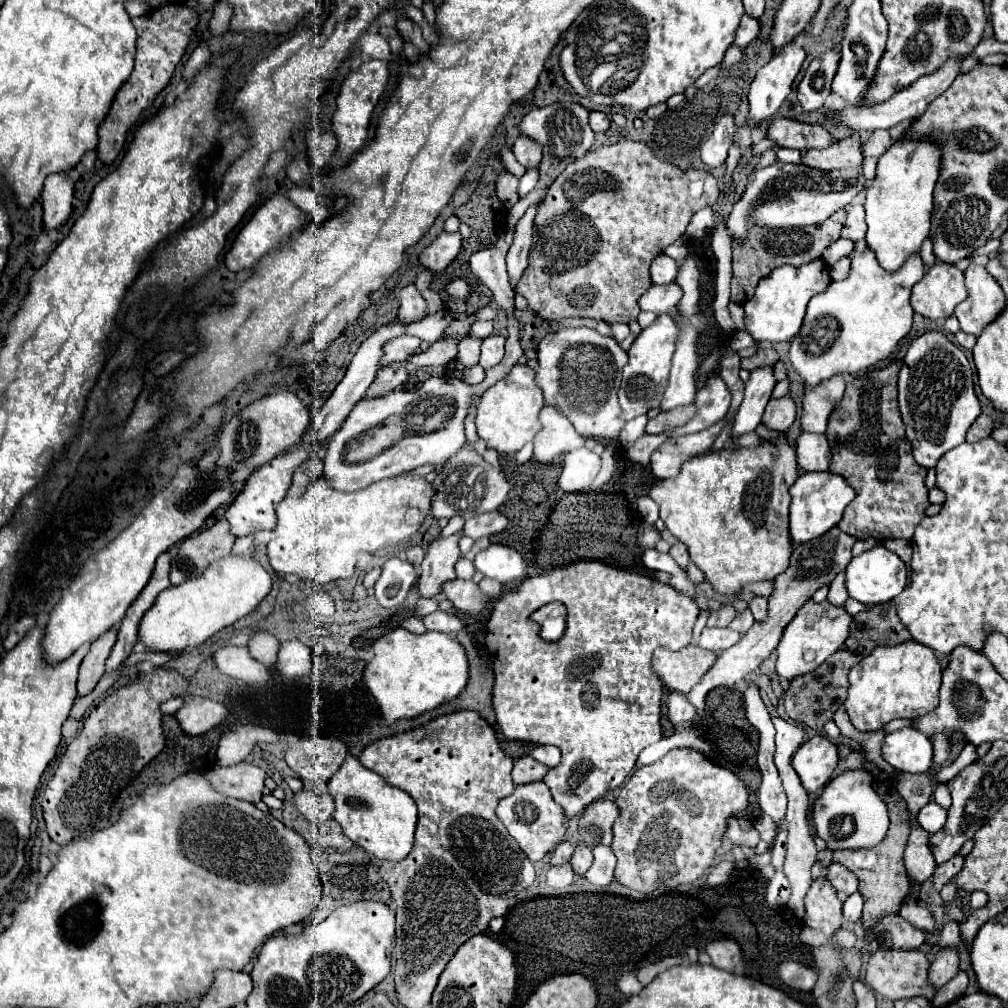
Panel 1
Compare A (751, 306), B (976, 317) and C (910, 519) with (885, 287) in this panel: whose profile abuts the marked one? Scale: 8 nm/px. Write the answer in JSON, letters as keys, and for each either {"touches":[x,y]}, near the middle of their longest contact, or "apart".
{"A":{"touches":[806,309]},"B":"apart","C":{"touches":[863,371]}}

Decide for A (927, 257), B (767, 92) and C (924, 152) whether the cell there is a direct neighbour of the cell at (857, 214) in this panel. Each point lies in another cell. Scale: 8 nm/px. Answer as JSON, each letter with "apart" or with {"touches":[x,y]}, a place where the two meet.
{"A":"apart","B":"apart","C":{"touches":[865,221]}}

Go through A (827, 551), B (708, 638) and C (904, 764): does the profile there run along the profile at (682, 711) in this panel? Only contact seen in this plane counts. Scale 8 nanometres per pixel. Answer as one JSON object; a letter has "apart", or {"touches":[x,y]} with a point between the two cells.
{"A":{"touches":[694,706]},"B":"apart","C":"apart"}

